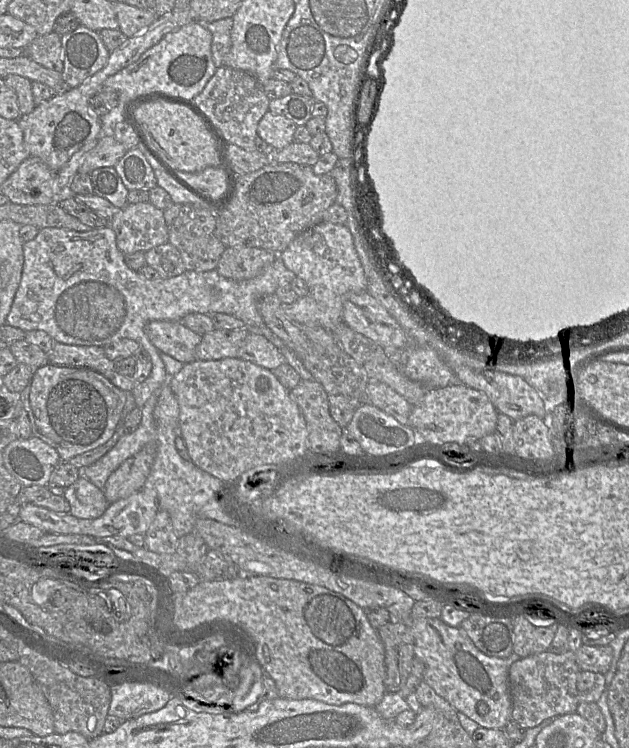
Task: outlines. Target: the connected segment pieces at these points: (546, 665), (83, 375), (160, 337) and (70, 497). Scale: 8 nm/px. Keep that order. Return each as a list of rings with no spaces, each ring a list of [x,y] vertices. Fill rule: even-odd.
[[[570,650],[562,654],[545,651],[515,661],[509,668],[512,719],[524,728],[533,728],[548,718],[575,713],[579,705],[576,685],[580,671],[575,652]]]
[[[46,363],[34,369],[31,383],[20,392],[20,400],[28,414],[32,435],[53,447],[61,462],[93,450],[111,438],[125,404],[126,391],[87,368]]]
[[[151,321],[145,326],[145,333],[161,353],[183,364],[195,360],[195,348],[202,339],[181,321]]]
[[[84,476],[65,488],[63,496],[70,505],[70,514],[79,519],[98,518],[109,505],[103,491]]]

